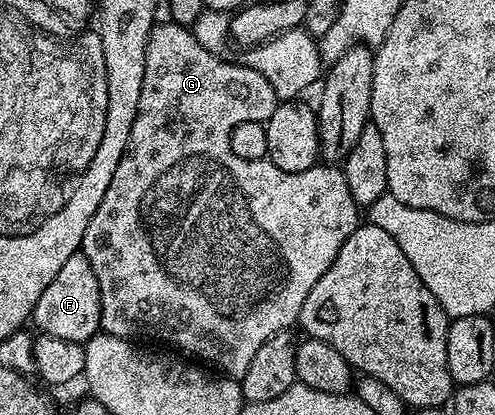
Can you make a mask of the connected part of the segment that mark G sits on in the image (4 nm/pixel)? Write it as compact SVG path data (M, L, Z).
M167 24L153 25L148 36L146 71L142 75L142 99L138 99L138 115L134 115L130 139L126 143L126 151L117 169L114 170L114 179L110 179L110 187L106 187L106 196L102 198L102 203L98 203L94 219L90 219L90 224L86 226L86 235L82 235L80 247L86 259L90 259L90 267L94 267L94 275L98 279L100 327L103 332L129 339L140 339L143 333L153 333L158 340L177 345L181 354L189 353L184 355L201 362L209 361L204 363L209 366L217 365L212 367L221 374L239 379L246 375L250 359L254 359L258 347L262 347L266 339L291 330L291 325L295 326L299 322L302 303L306 303L310 287L314 287L314 283L318 283L318 279L326 275L330 263L334 263L338 251L342 251L342 243L346 243L346 239L350 239L350 235L356 230L358 206L350 195L350 187L346 185L343 168L335 164L317 163L301 173L287 173L268 159L238 159L238 155L234 155L230 147L230 135L234 127L238 127L238 123L266 123L272 117L272 112L278 104L274 87L266 83L266 75L258 75L258 71L254 71L248 65L235 65L232 61L223 61L223 56L206 51L206 47L198 43L189 26Z

